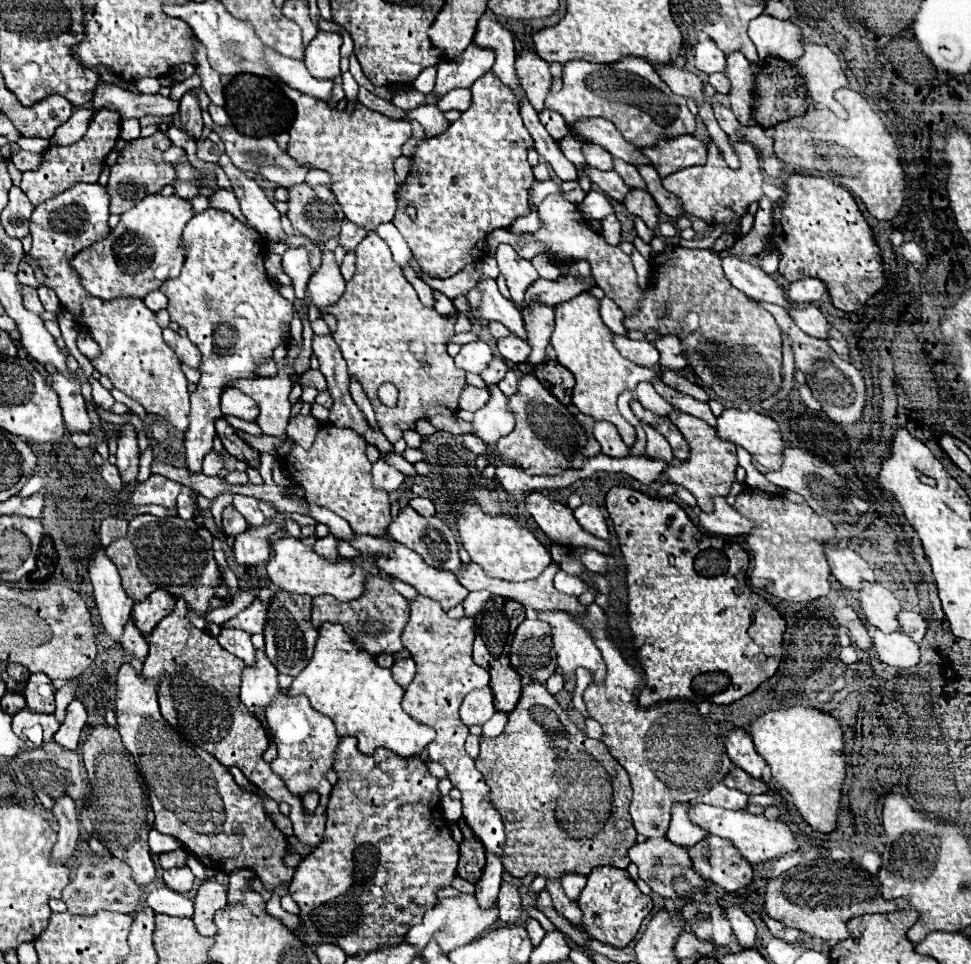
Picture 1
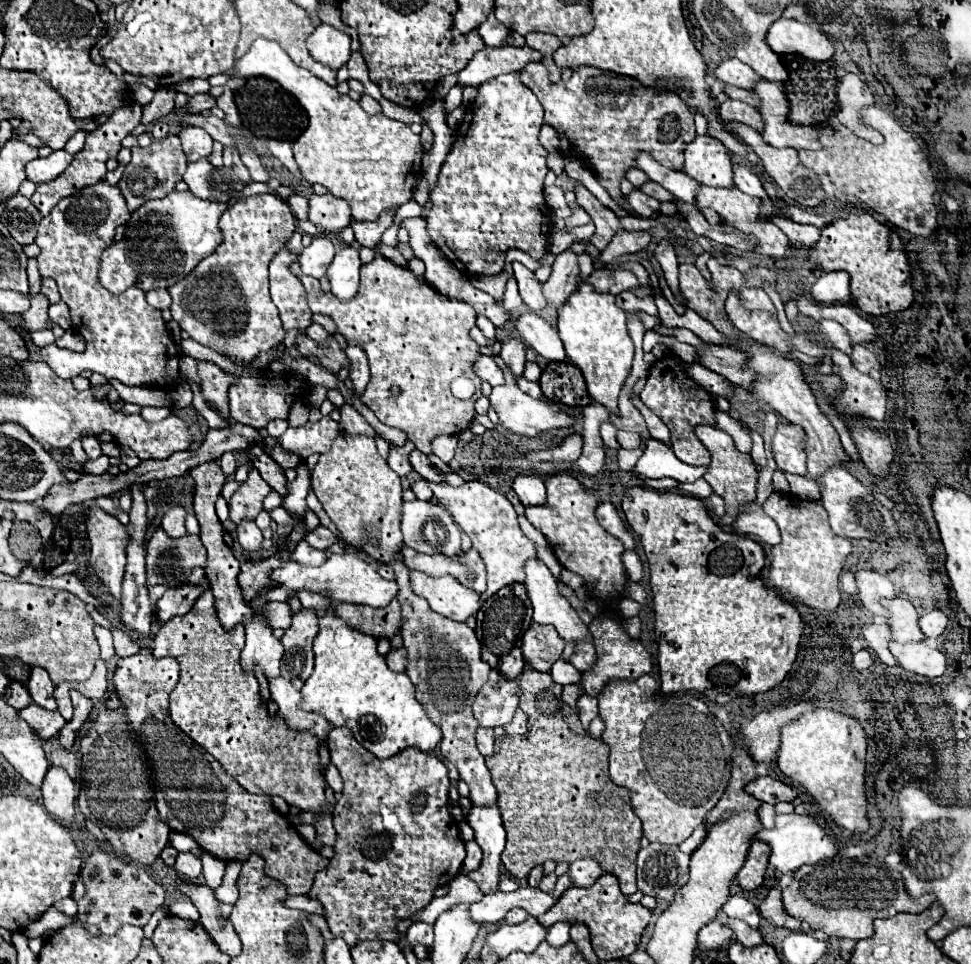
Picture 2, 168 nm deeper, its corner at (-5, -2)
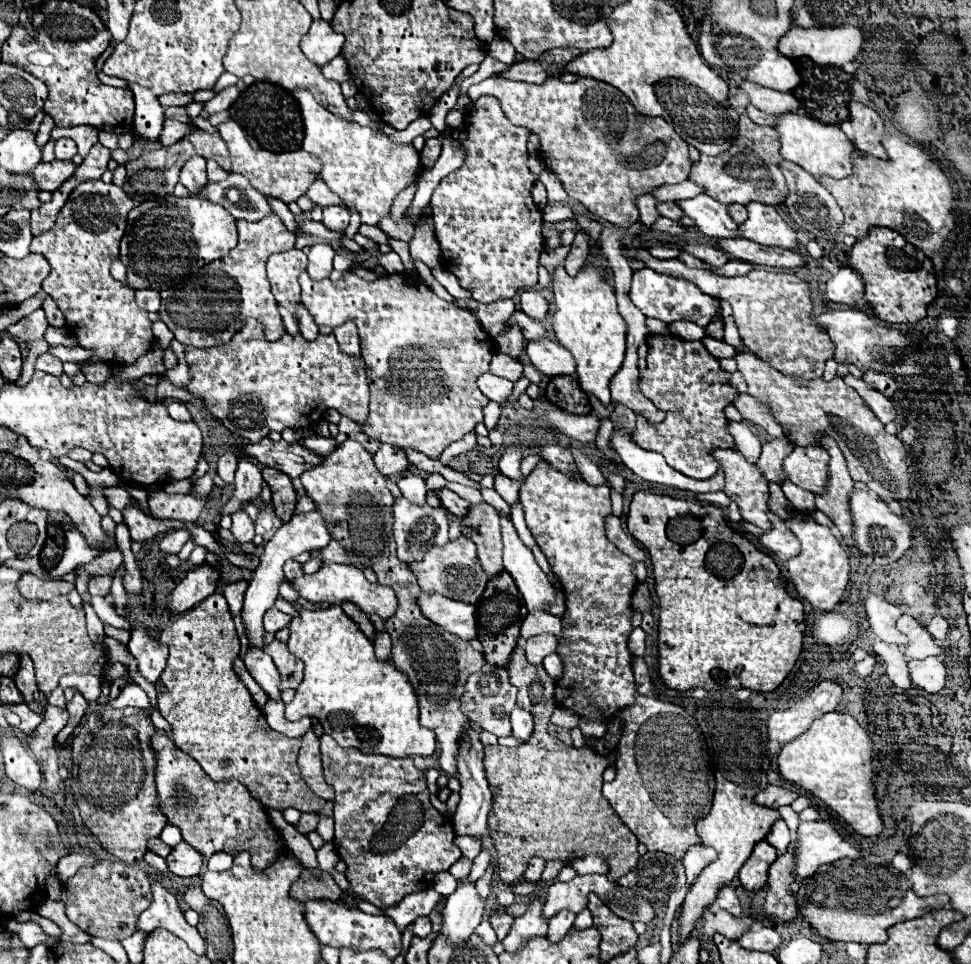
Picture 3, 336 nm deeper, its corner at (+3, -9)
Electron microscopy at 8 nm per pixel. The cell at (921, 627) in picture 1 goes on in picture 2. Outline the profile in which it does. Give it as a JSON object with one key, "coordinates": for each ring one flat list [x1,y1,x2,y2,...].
{"coordinates":[[934,609,928,615,920,617,918,623,920,623,920,629,922,629,922,633,924,633,926,639,936,639,944,631,944,627,948,625,948,617,942,611]]}

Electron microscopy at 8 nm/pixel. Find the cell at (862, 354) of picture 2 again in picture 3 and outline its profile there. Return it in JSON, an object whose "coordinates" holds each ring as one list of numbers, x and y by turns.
{"coordinates":[[874,370,864,372,864,382,866,382,866,384,870,384,872,388,876,388,878,392,886,394,886,396,892,396,892,394,898,390,898,386,896,386,896,380,894,380,894,378,884,376,884,374,878,374,878,372,874,372]]}

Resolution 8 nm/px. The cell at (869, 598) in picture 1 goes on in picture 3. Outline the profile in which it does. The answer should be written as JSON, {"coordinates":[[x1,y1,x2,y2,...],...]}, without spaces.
{"coordinates":[[900,616,898,630,910,638,910,644,904,648,908,658,926,658,942,654,940,644,932,636,928,636,926,626,916,622,912,616]]}

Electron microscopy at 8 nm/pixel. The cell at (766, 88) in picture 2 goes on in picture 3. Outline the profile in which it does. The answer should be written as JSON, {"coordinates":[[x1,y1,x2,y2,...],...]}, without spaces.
{"coordinates":[[782,114,778,116,778,126,774,130,780,134,780,142,782,142,780,154,786,160,792,160,800,168,804,168,814,178,830,176,834,180,840,180,852,176,856,148,838,126,818,122,804,114]]}

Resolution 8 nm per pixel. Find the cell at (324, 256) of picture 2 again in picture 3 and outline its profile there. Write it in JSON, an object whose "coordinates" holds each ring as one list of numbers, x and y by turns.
{"coordinates":[[314,244,308,254,308,276,314,280,328,278,332,272,332,258,334,250,330,244]]}

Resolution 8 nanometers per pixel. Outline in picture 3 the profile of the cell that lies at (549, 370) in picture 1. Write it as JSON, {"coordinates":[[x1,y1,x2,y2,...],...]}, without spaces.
{"coordinates":[[556,376,556,378,552,378,548,382,546,396,554,404,558,404,562,410,568,410,568,412,574,412,574,414,592,412,588,396,580,390,580,384,574,382,572,376]]}

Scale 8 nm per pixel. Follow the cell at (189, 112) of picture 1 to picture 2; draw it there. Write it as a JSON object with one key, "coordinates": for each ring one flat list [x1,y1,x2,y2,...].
{"coordinates":[[182,127,178,137,188,161,198,161,212,153,212,137,202,127]]}

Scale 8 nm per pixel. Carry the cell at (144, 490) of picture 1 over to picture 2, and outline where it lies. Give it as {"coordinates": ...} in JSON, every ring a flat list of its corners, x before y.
{"coordinates":[[168,505,164,517,162,517,162,527,170,537,182,537,186,533,184,527,184,517,186,511,182,505]]}

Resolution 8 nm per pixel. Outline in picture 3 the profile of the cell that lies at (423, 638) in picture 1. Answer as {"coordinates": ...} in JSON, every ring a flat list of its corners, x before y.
{"coordinates":[[358,442,340,444,322,466,304,472,302,484,306,494,316,502,316,510,326,518,334,540,338,540,358,564,376,572,378,582,394,588,398,598,396,614,386,620,386,632,392,638,392,662,398,670,408,674,420,704,420,724,434,730,440,742,440,768,444,774,456,774,458,740,468,718,460,712,460,698,470,674,484,666,484,656,476,652,470,642,446,632,430,622,418,608,420,586,408,564,396,558,396,544,392,538,392,504,394,498,388,490,386,476,382,476,372,456]]}

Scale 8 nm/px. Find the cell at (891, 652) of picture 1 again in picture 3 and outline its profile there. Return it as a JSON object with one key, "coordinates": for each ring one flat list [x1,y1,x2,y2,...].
{"coordinates":[[928,656,926,660,910,660,908,668,914,686,930,694,938,694,946,684,946,666,942,658]]}

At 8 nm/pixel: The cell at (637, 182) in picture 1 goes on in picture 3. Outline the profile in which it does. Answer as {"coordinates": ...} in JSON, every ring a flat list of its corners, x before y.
{"coordinates":[[660,202,660,204,658,204,658,212,660,212,662,216,670,218,670,220,680,220,680,218,684,218,684,212,682,212,680,206,674,204,674,202]]}

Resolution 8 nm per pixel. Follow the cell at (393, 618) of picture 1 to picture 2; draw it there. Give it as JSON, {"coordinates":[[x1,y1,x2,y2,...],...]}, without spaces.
{"coordinates":[[392,599,392,603,388,603,384,609,354,603,336,603,328,611,344,619,352,629,372,635,374,639,392,639,396,633,400,633,402,615,398,599]]}

